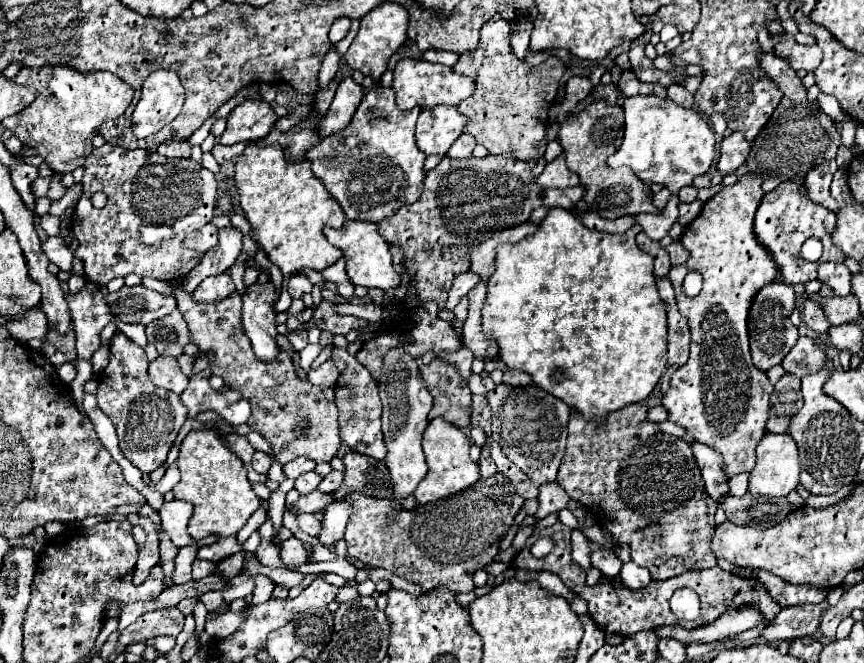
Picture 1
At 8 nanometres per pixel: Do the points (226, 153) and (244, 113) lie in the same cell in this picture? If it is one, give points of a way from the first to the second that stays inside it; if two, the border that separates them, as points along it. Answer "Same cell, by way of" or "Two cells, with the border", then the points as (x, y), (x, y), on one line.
Two cells, with the border (219, 143), (224, 145), (234, 145), (244, 141), (252, 142)

